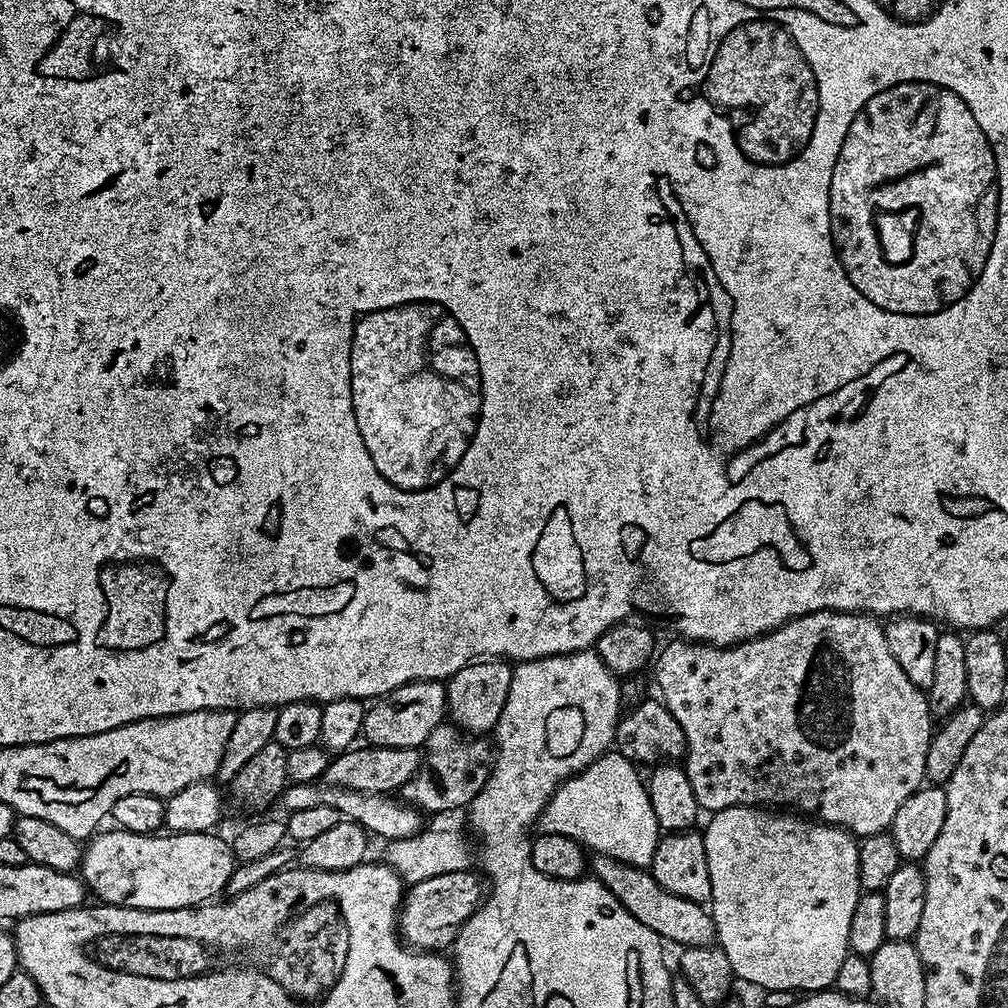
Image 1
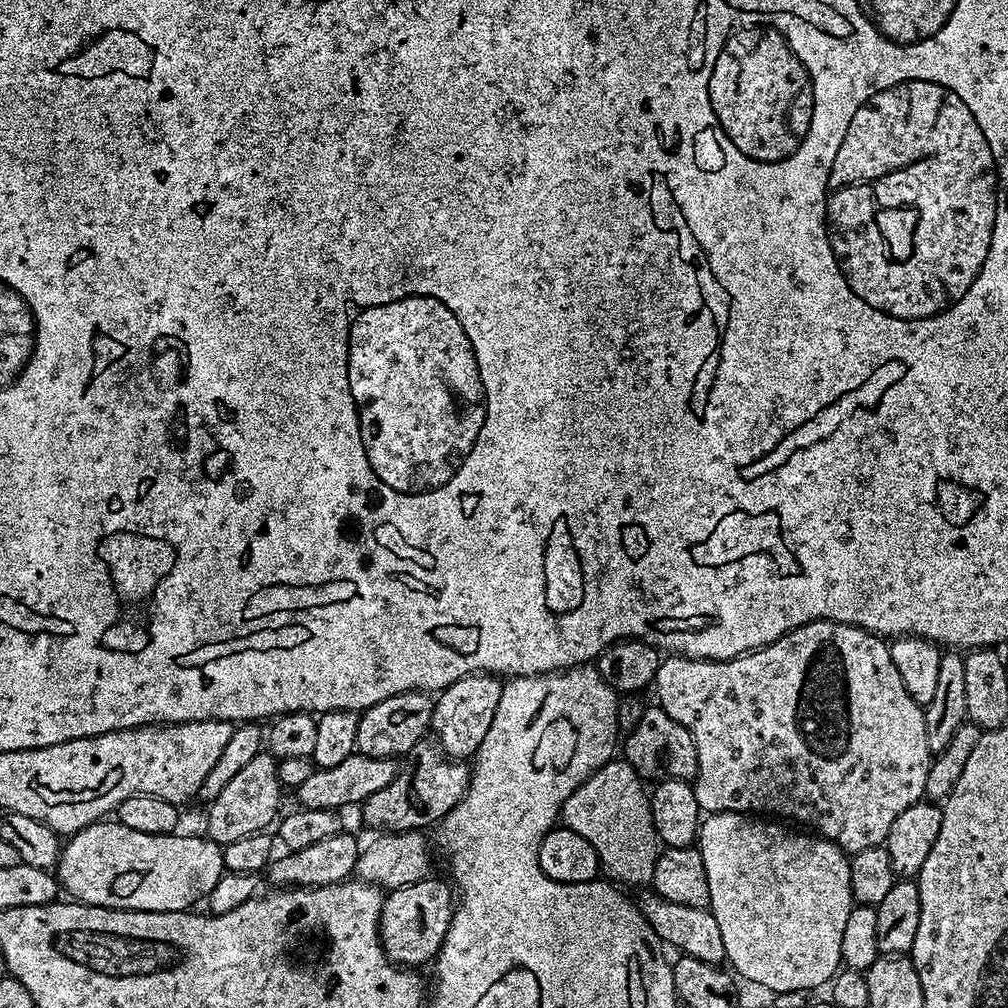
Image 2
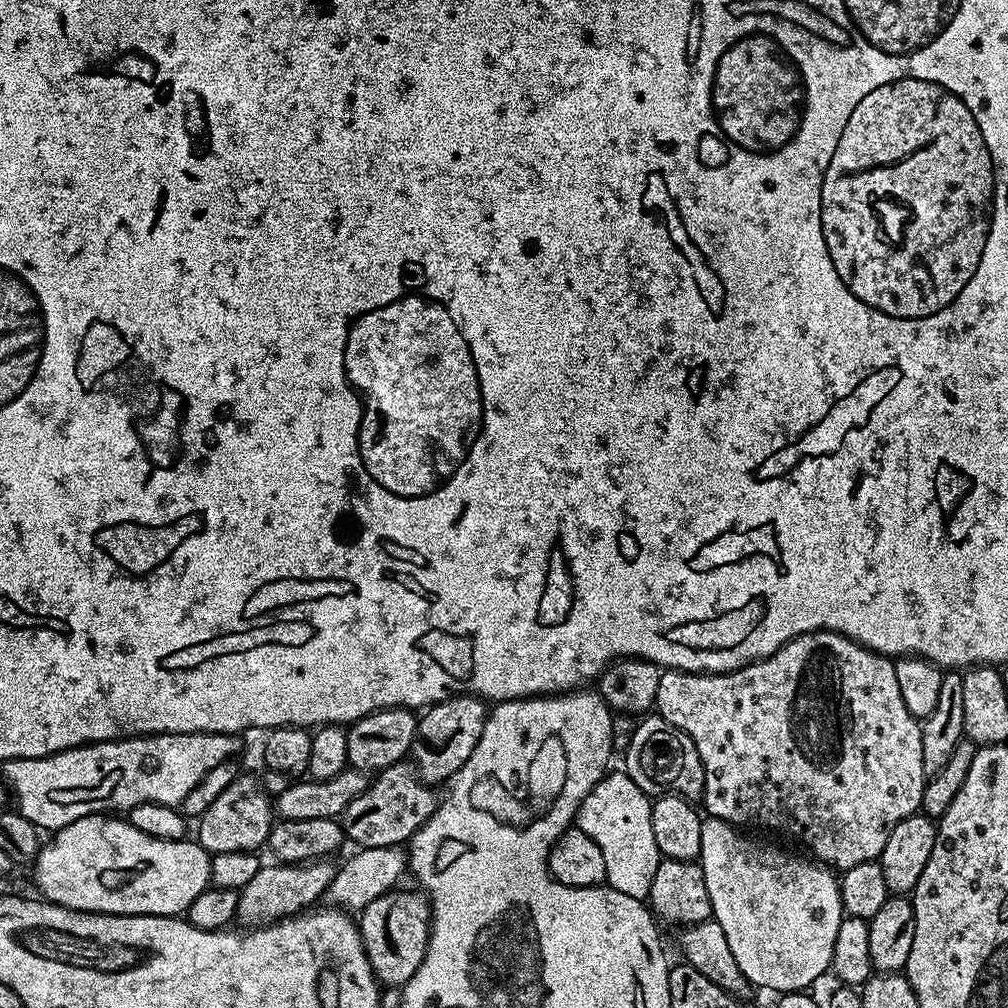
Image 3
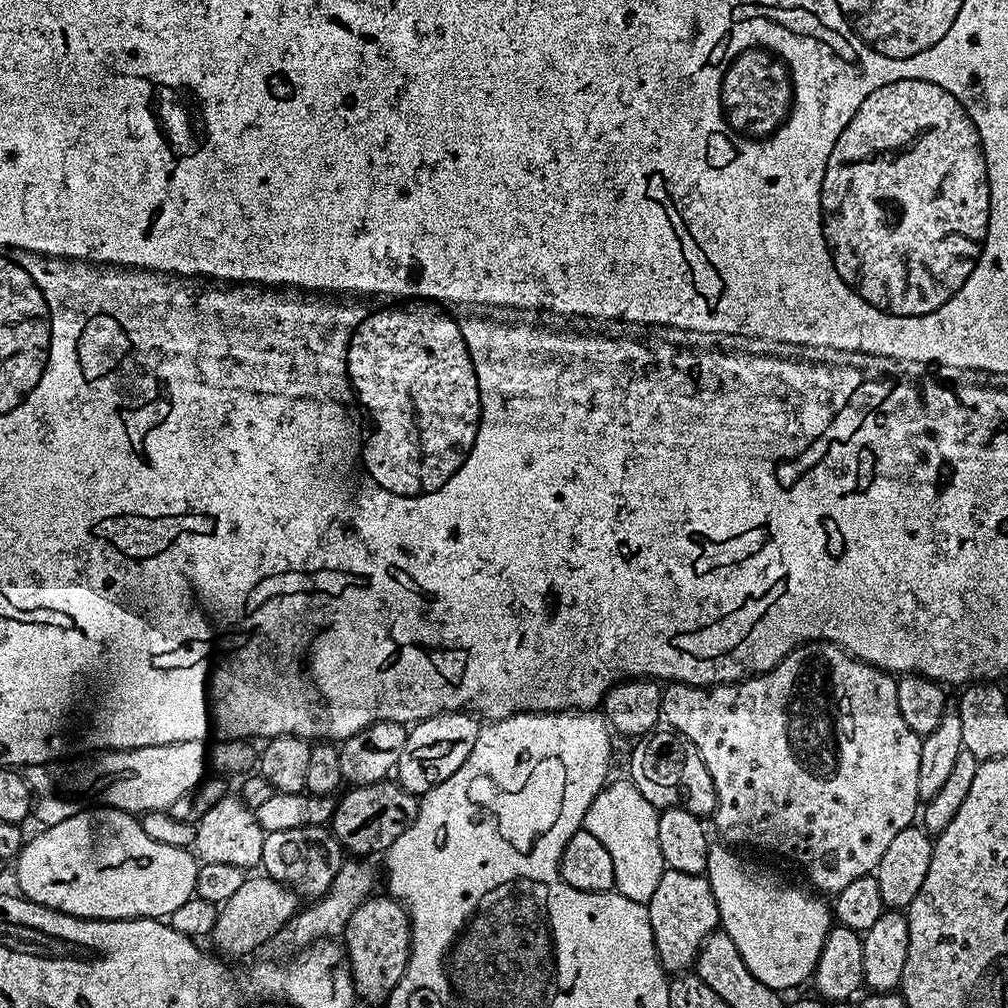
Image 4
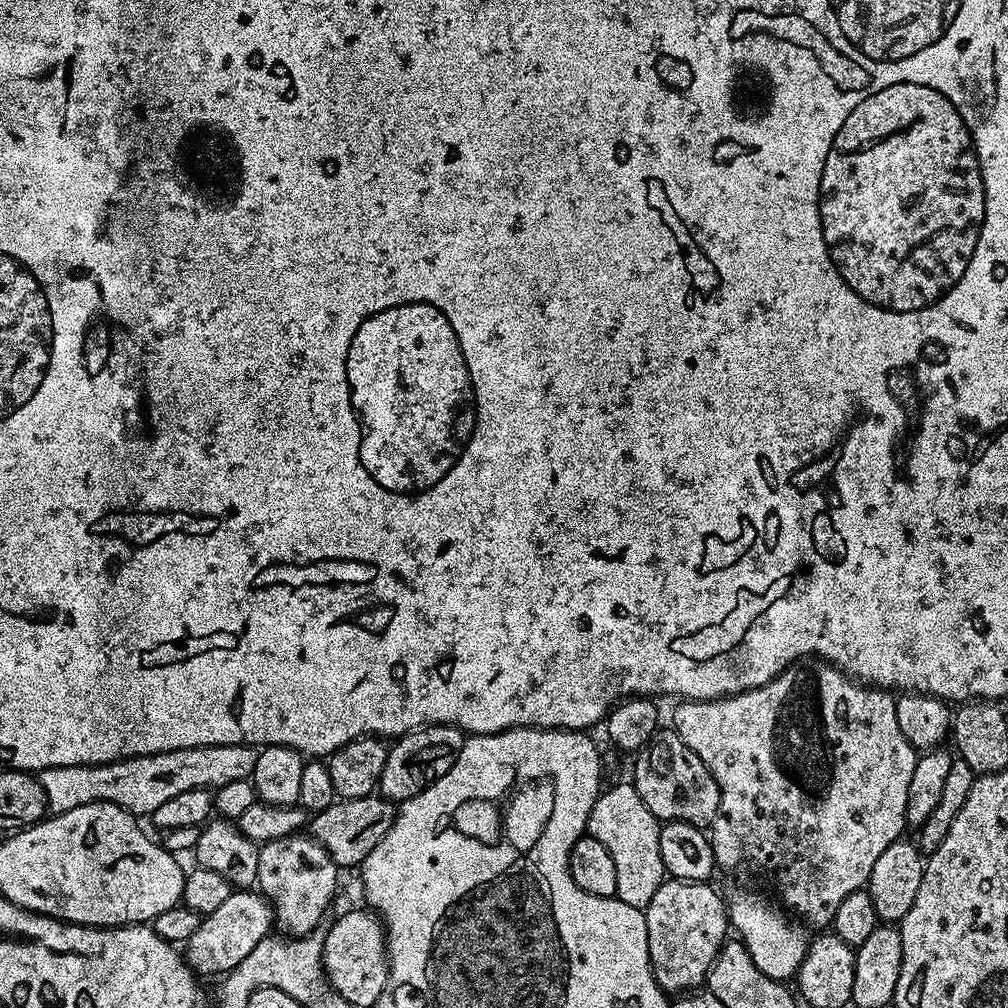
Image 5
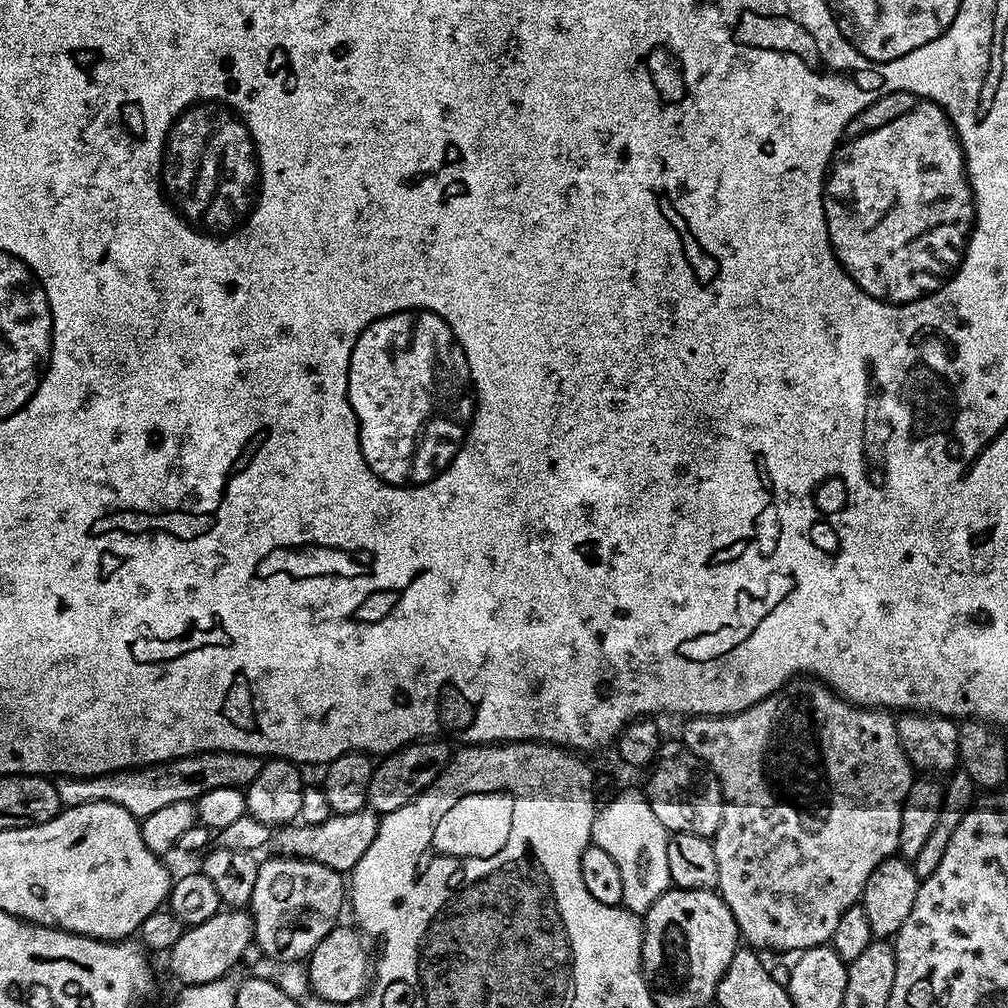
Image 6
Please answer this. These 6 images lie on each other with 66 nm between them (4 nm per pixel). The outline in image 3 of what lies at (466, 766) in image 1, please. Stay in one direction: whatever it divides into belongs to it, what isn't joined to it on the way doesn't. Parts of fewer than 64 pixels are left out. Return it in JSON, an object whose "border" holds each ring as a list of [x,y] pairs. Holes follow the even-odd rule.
{"border":[[[401,762],[391,764],[388,768],[383,768],[382,771],[375,773],[368,789],[362,794],[358,794],[358,798],[354,798],[354,802],[350,802],[350,806],[346,806],[342,817],[345,837],[351,843],[353,840],[356,843],[354,845],[359,846],[361,849],[372,847],[393,848],[407,845],[411,841],[412,835],[434,814],[438,796],[435,796],[431,791],[435,792],[421,779],[411,763]]]}

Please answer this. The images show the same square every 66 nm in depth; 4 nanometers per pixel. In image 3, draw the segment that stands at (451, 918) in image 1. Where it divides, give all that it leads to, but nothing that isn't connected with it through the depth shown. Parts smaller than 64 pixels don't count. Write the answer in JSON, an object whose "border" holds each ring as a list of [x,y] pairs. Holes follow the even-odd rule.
{"border":[[[391,890],[374,898],[358,916],[360,937],[364,940],[364,949],[377,981],[381,985],[399,989],[422,966],[422,958],[428,949],[428,936],[432,933],[432,910],[427,895],[423,891],[400,892]]]}

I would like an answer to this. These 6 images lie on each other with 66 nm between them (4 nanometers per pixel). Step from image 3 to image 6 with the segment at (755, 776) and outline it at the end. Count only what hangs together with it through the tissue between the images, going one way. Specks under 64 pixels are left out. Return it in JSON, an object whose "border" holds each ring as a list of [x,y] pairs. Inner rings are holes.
{"border":[[[797,678],[789,680],[788,683],[784,685],[783,689],[779,692],[775,692],[773,696],[767,696],[762,702],[758,702],[754,706],[750,706],[741,712],[736,712],[732,716],[693,716],[685,719],[683,723],[684,736],[682,735],[682,743],[684,743],[698,759],[707,764],[708,769],[710,769],[718,778],[720,789],[724,795],[722,826],[718,826],[716,835],[711,837],[712,845],[714,846],[714,859],[718,862],[716,888],[718,889],[721,898],[726,902],[726,906],[730,906],[730,914],[734,914],[736,925],[740,927],[741,937],[743,937],[753,949],[761,950],[760,948],[769,948],[772,952],[792,952],[791,954],[799,953],[806,948],[816,948],[820,944],[829,943],[834,934],[834,929],[838,927],[838,921],[842,919],[842,914],[846,914],[846,910],[850,910],[850,906],[857,903],[862,893],[864,893],[866,878],[870,878],[870,874],[874,874],[876,867],[884,860],[887,860],[889,856],[897,855],[900,846],[898,830],[902,826],[902,806],[904,805],[904,799],[906,798],[906,790],[910,790],[910,786],[914,779],[914,769],[912,765],[908,763],[906,754],[900,745],[893,713],[879,708],[861,708],[860,705],[852,704],[849,700],[844,700],[841,696],[836,695],[828,685],[821,684],[820,681],[815,678]]]}

